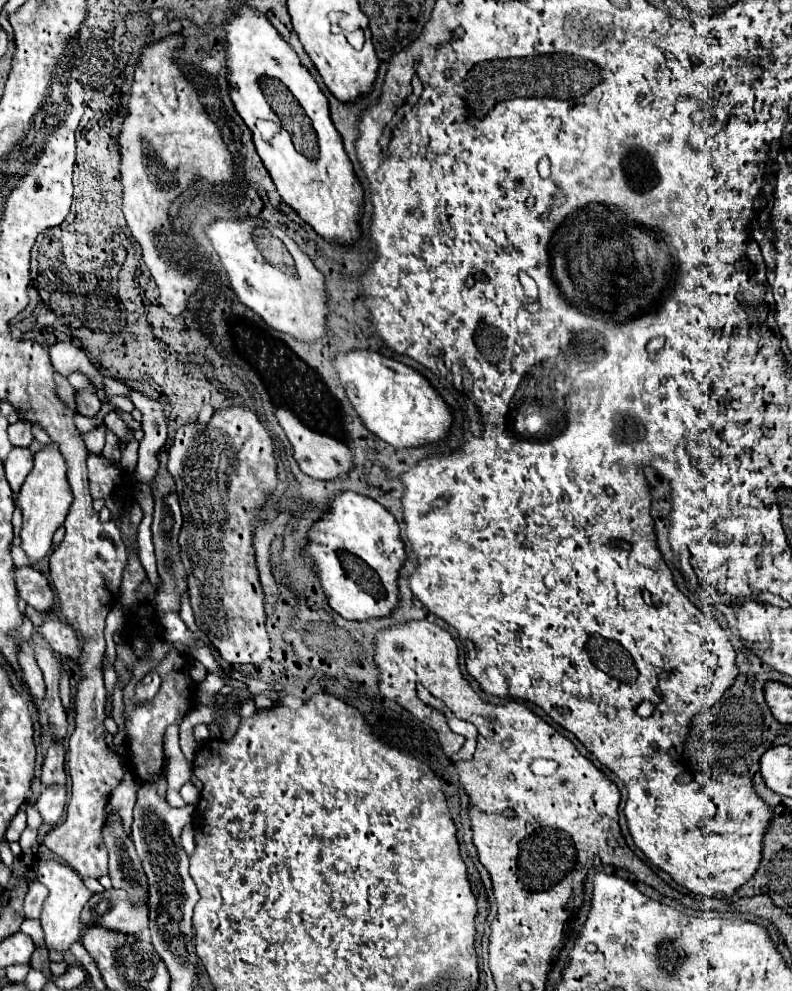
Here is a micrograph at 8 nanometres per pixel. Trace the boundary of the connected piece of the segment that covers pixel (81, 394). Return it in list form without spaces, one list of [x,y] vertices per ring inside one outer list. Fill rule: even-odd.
[[[84,389],[76,391],[76,401],[78,401],[78,413],[82,415],[98,415],[100,413],[100,399],[96,397],[94,389]]]

